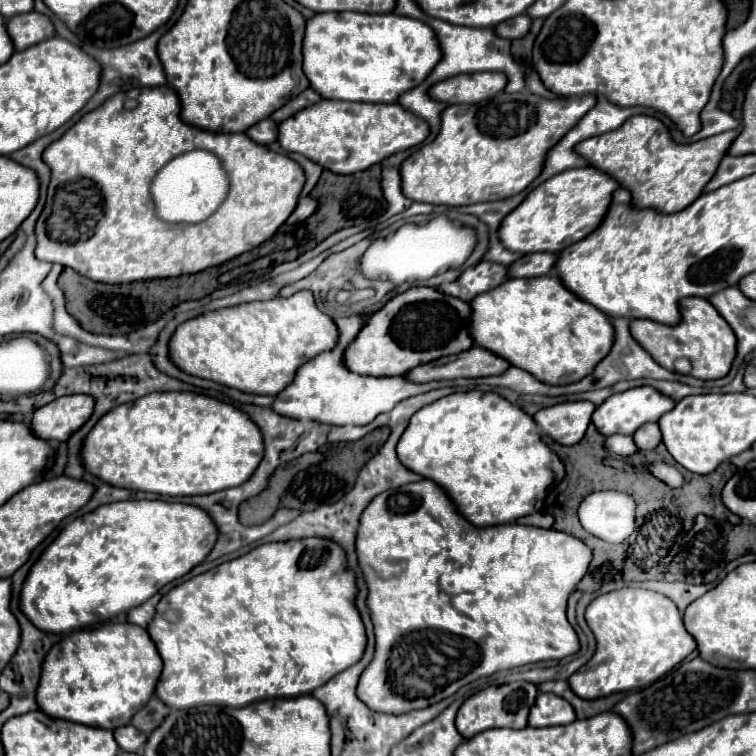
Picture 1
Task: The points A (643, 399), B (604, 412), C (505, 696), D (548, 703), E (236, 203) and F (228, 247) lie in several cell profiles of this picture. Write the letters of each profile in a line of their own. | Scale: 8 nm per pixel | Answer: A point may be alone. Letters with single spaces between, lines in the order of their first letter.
A B
C
D
E F

